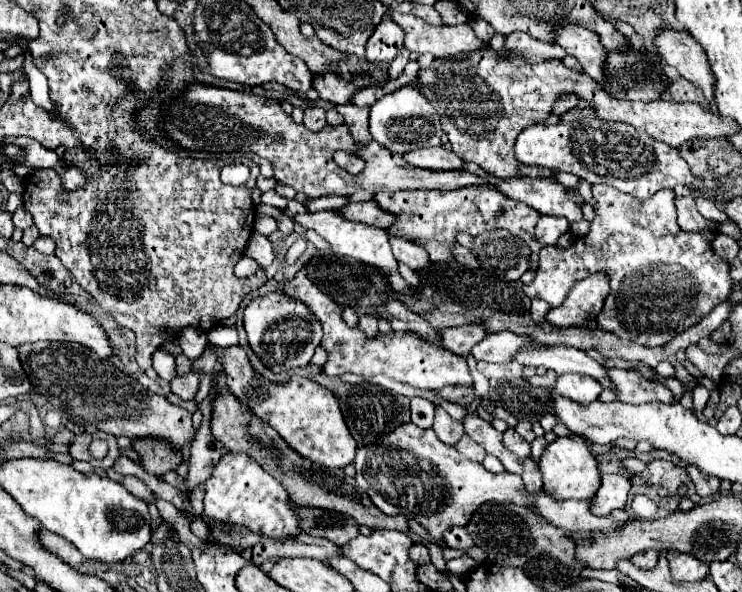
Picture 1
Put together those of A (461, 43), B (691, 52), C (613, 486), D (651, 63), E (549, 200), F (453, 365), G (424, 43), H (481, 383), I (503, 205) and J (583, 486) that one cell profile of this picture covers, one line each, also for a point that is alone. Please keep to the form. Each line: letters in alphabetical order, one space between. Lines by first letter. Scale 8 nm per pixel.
A G
B
C
D
E
F
H
I
J

